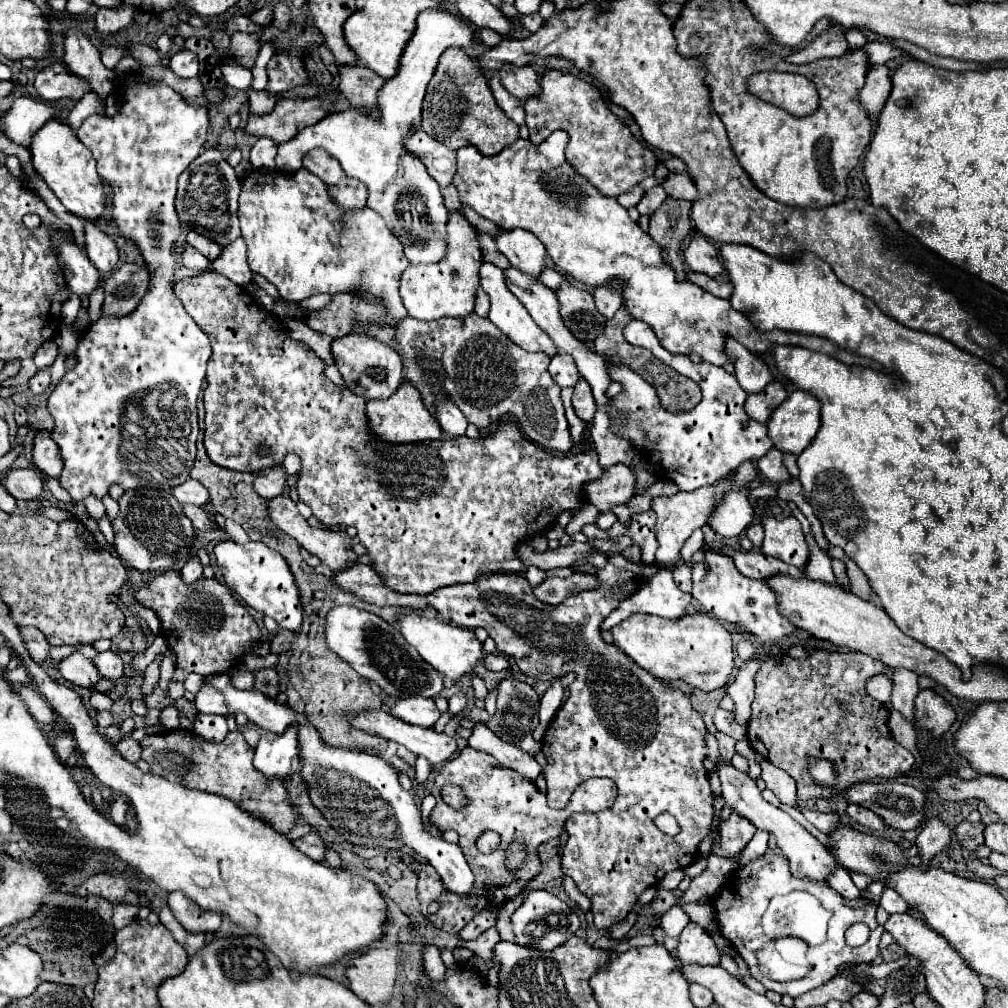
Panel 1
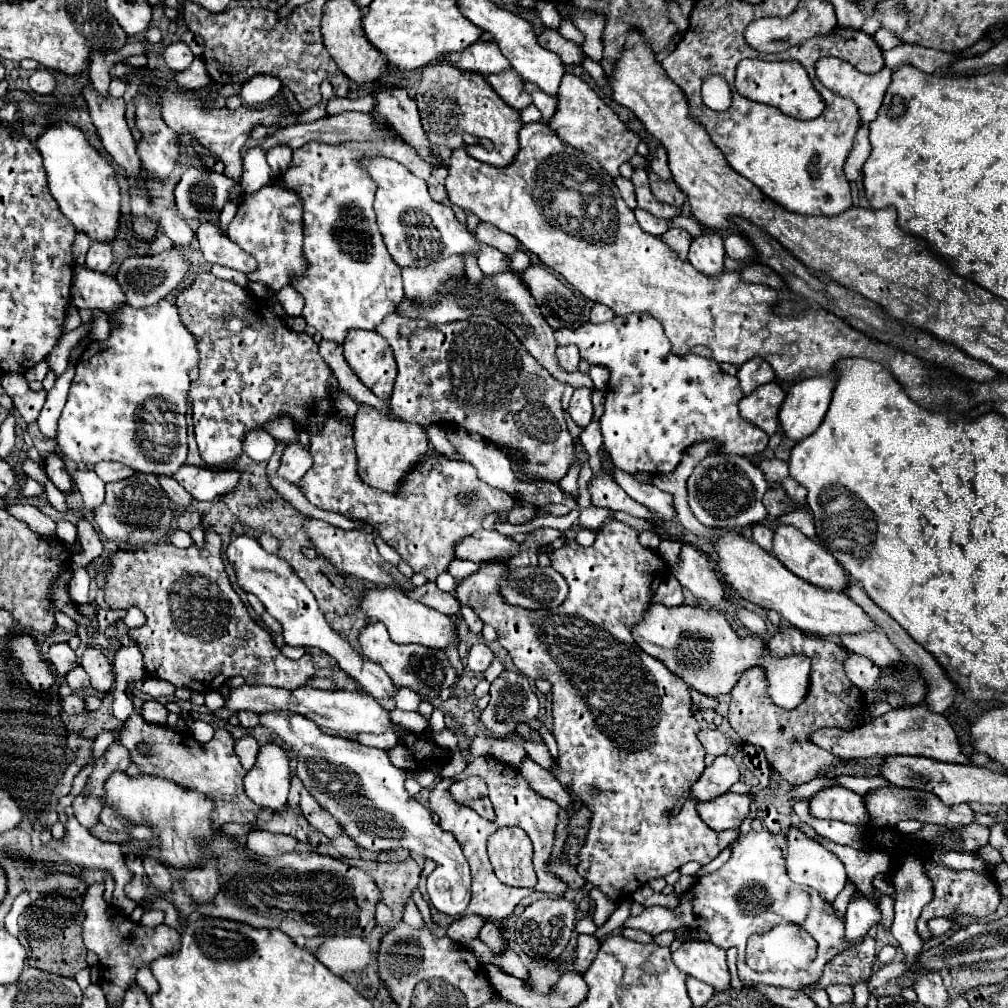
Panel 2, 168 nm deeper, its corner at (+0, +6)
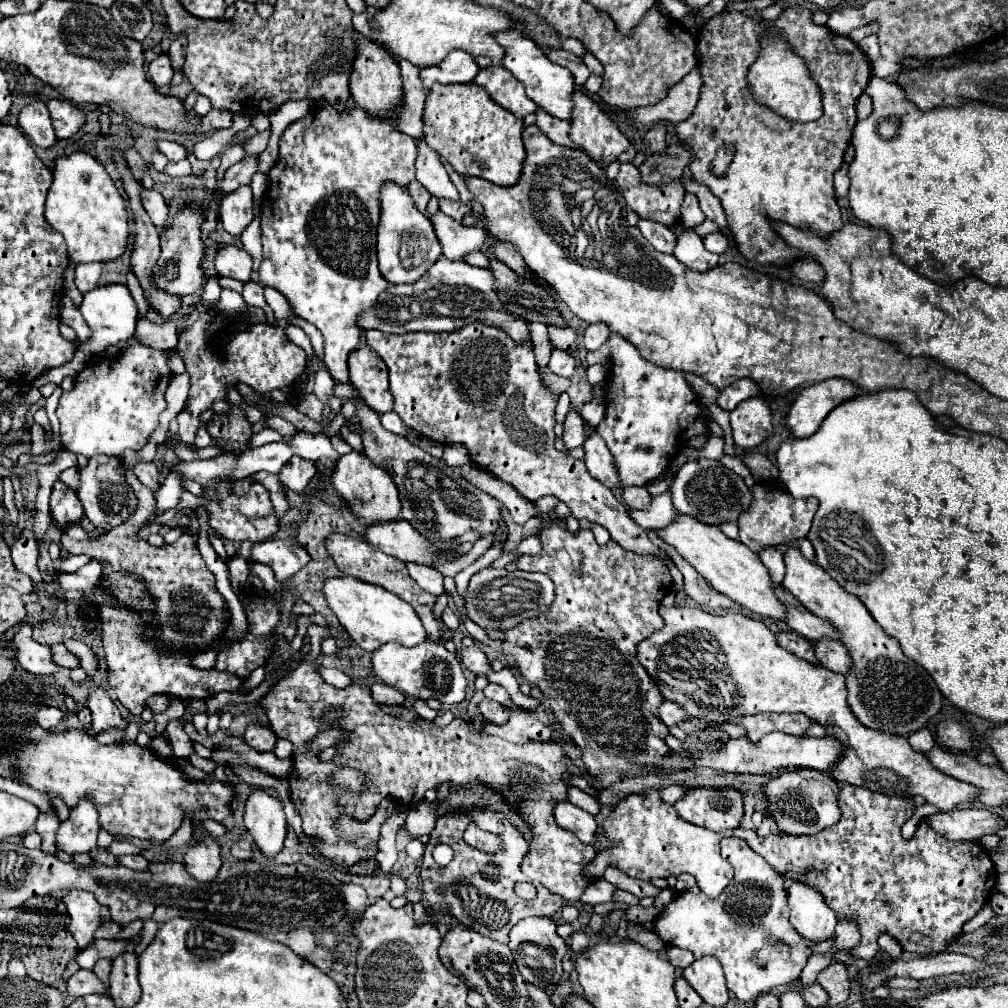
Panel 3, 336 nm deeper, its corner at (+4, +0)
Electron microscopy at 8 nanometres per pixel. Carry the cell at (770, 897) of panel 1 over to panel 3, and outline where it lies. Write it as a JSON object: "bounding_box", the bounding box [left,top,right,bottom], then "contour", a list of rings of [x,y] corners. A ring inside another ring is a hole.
{"bounding_box":[652,838,810,1000],"contour":[[[724,838],[720,846],[722,856],[734,866],[734,878],[726,890],[718,898],[708,898],[698,886],[680,892],[654,920],[652,932],[656,932],[666,944],[694,952],[694,958],[718,958],[724,968],[728,990],[734,992],[738,1000],[754,1000],[758,994],[794,982],[806,966],[810,954],[806,938],[800,938],[788,922],[788,896],[780,874],[776,874],[774,868],[744,840]],[[768,940],[778,940],[788,946],[788,968],[778,970],[778,974],[768,974],[768,970],[756,962],[756,952],[762,950],[762,944]]]}

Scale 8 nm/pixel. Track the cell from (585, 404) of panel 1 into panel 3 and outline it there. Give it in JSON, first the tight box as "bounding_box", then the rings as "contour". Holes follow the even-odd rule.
{"bounding_box":[564,410,586,450],"contour":[[[570,410],[568,416],[566,416],[566,422],[564,422],[564,446],[568,450],[572,448],[578,448],[584,444],[584,438],[586,438],[586,430],[584,430],[584,420],[582,416],[576,412],[576,410]]]}

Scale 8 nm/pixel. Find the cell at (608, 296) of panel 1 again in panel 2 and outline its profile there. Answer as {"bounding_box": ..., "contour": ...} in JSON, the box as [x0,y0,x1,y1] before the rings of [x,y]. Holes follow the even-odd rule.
{"bounding_box":[590,304,614,322],"contour":[[[594,304],[594,308],[592,308],[592,316],[590,316],[590,322],[606,322],[606,320],[612,320],[614,318],[614,312],[608,308],[608,306],[604,306],[604,304]]]}

